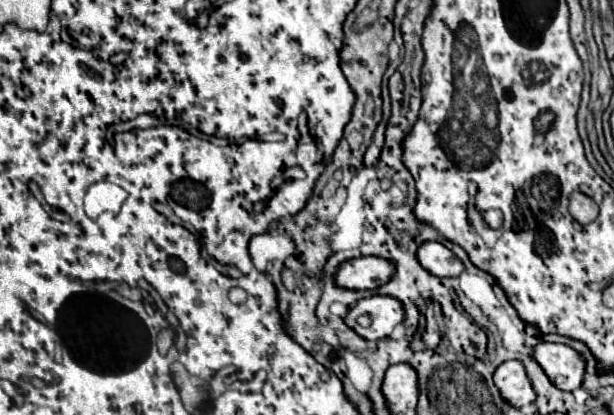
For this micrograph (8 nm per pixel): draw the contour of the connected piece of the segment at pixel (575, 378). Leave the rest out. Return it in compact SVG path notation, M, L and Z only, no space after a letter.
M541 342L533 346L533 360L545 370L547 378L559 388L573 392L583 382L585 362L583 358L565 344Z

